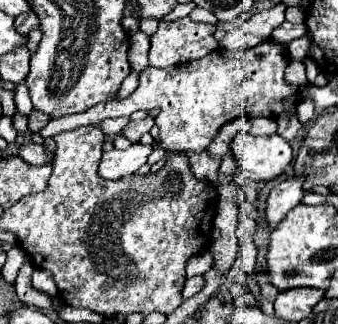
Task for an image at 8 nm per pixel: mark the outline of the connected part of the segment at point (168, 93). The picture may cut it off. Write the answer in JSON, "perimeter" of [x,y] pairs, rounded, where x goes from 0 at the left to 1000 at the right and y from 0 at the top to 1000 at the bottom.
{"perimeter":[[[781,127],[740,157],[663,157],[639,151],[621,170],[491,207],[432,207],[414,238],[414,262],[373,306],[331,306],[314,318],[290,318],[284,330],[154,367],[124,404],[124,423],[160,423],[172,410],[225,398],[237,386],[278,386],[325,361],[385,361],[408,336],[456,336],[473,330],[473,355],[462,361],[462,392],[473,398],[473,448],[491,466],[604,466],[621,435],[639,423],[645,398],[692,361],[799,361],[817,367],[834,343],[876,336],[888,281],[882,269],[858,269],[840,250],[840,213],[852,201],[846,139]]]}

